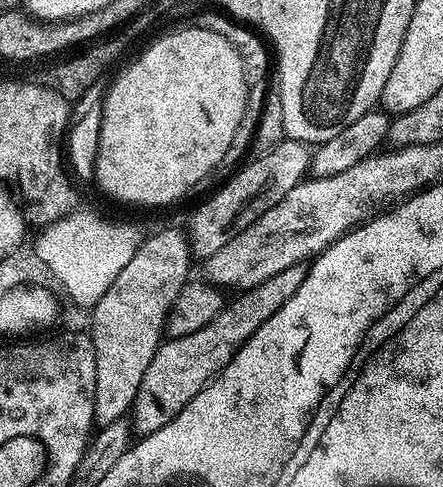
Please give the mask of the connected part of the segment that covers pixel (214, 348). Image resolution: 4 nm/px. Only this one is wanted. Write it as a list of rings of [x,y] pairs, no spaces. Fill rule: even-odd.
[[[307,261],[290,264],[290,268],[282,268],[278,276],[270,276],[270,280],[254,288],[239,291],[233,297],[236,299],[229,306],[227,303],[206,328],[198,328],[198,332],[190,332],[190,336],[161,341],[154,352],[154,360],[150,360],[150,368],[146,368],[146,376],[142,376],[142,384],[138,384],[130,411],[131,429],[143,436],[170,424],[170,420],[174,420],[174,416],[178,416],[178,412],[182,412],[182,408],[186,408],[186,404],[190,404],[190,400],[226,368],[226,364],[230,364],[240,345],[250,340],[250,336],[254,336],[254,332],[258,332],[258,328],[262,328],[262,324],[266,324],[298,288],[302,288],[302,280],[306,280],[309,269]]]

